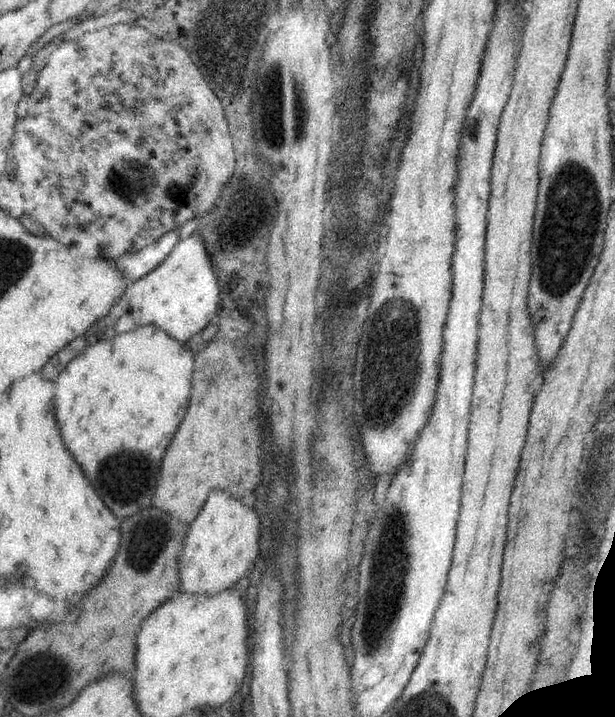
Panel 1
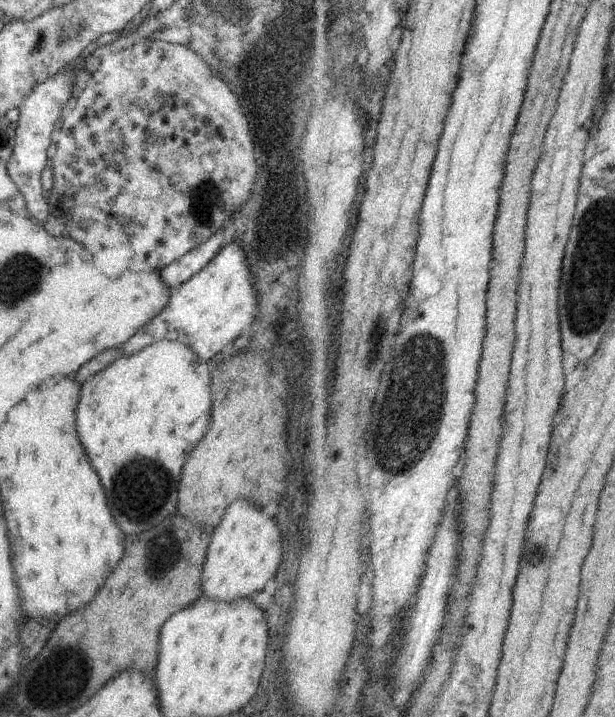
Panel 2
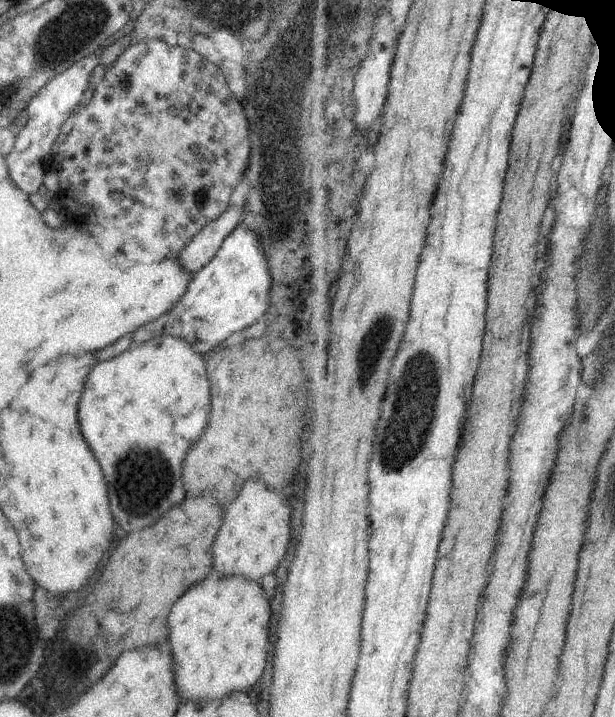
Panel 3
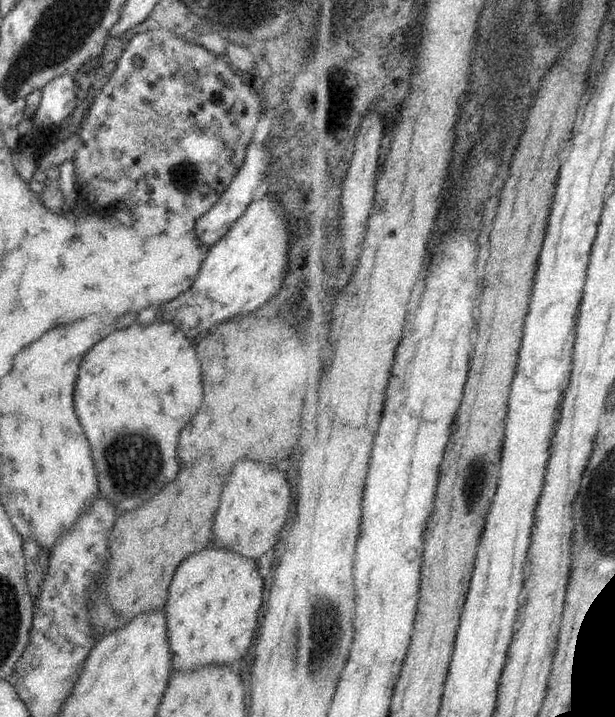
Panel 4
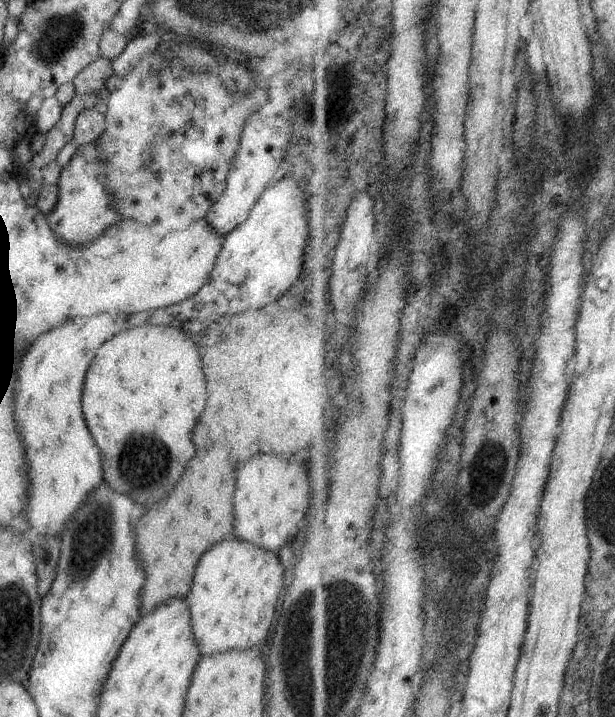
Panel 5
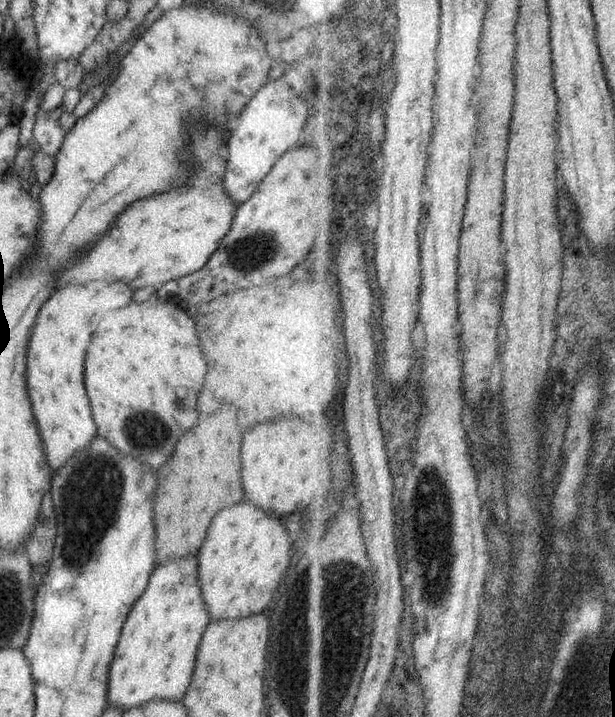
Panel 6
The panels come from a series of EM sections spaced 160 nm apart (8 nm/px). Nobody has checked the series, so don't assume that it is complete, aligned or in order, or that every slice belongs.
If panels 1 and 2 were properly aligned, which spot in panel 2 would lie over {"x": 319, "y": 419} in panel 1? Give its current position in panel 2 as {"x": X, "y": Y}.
{"x": 337, "y": 448}

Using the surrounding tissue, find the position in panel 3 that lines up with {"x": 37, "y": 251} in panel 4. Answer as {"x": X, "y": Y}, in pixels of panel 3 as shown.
{"x": 39, "y": 264}

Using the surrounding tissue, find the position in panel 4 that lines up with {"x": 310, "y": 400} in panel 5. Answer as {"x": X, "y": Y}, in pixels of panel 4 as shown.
{"x": 303, "y": 396}

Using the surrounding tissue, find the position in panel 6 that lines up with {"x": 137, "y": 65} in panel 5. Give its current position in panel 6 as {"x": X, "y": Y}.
{"x": 142, "y": 47}

